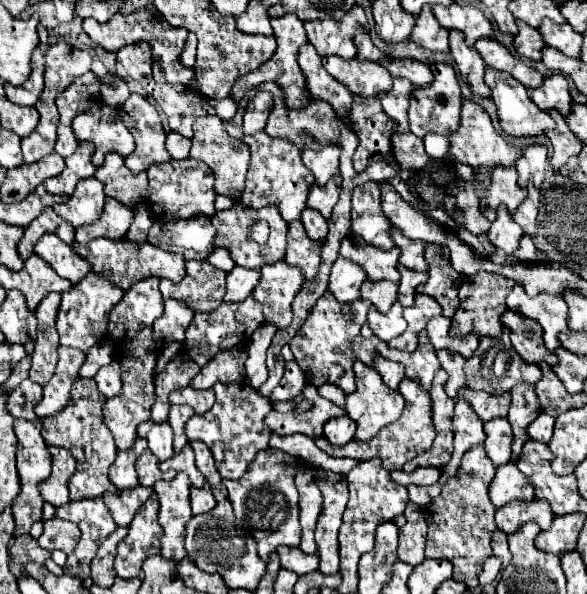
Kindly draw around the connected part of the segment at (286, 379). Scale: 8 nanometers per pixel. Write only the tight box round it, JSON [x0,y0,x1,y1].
[269,360,305,402]

